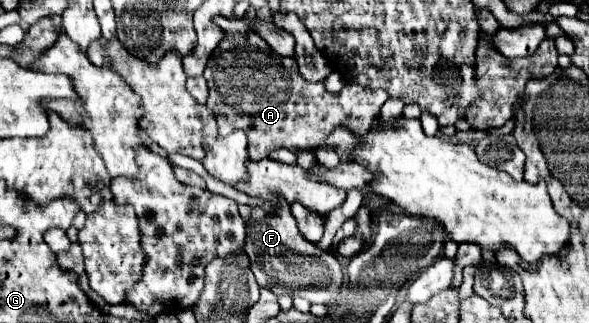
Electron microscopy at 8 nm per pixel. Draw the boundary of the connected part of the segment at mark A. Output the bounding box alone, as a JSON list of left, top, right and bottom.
[203,65,387,161]

